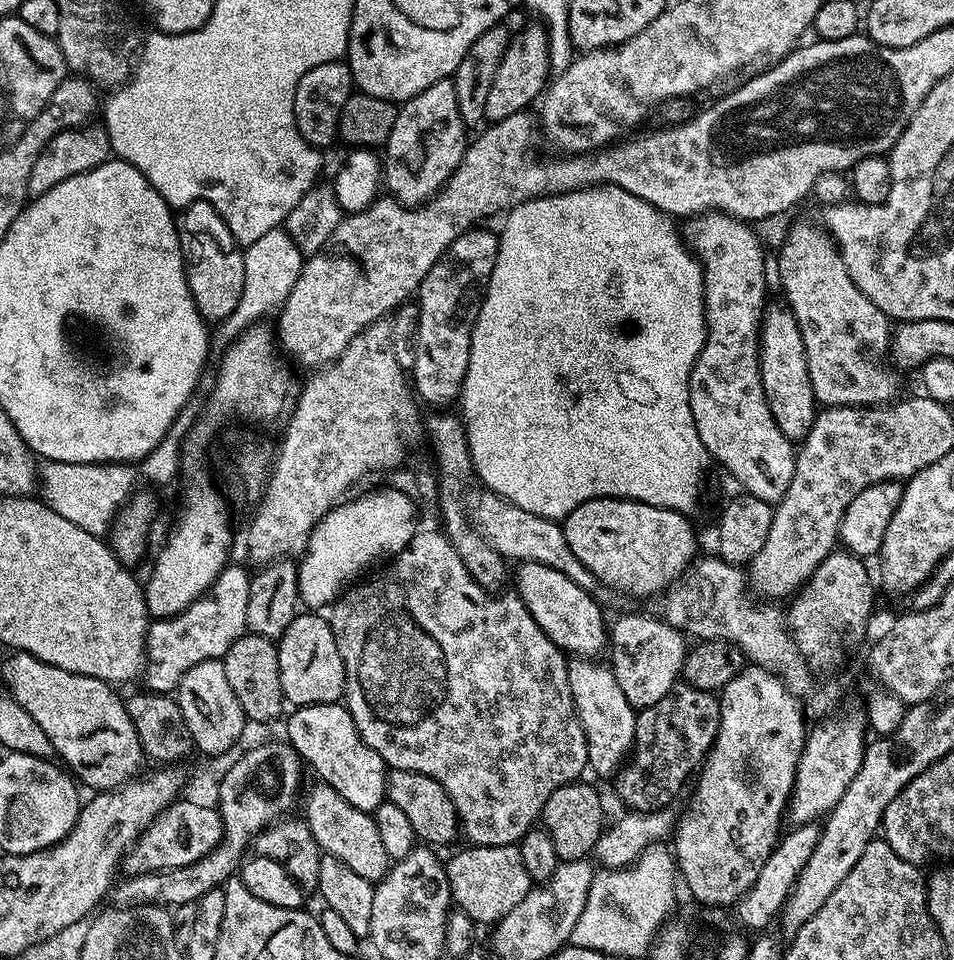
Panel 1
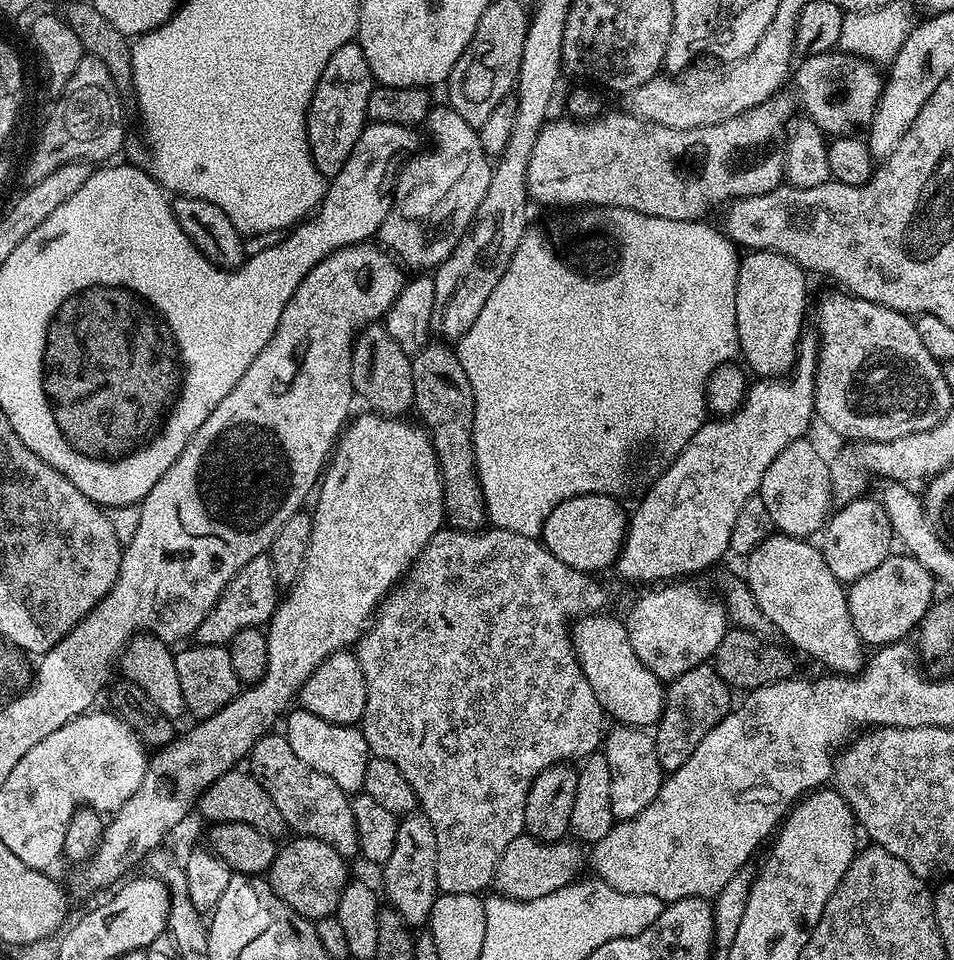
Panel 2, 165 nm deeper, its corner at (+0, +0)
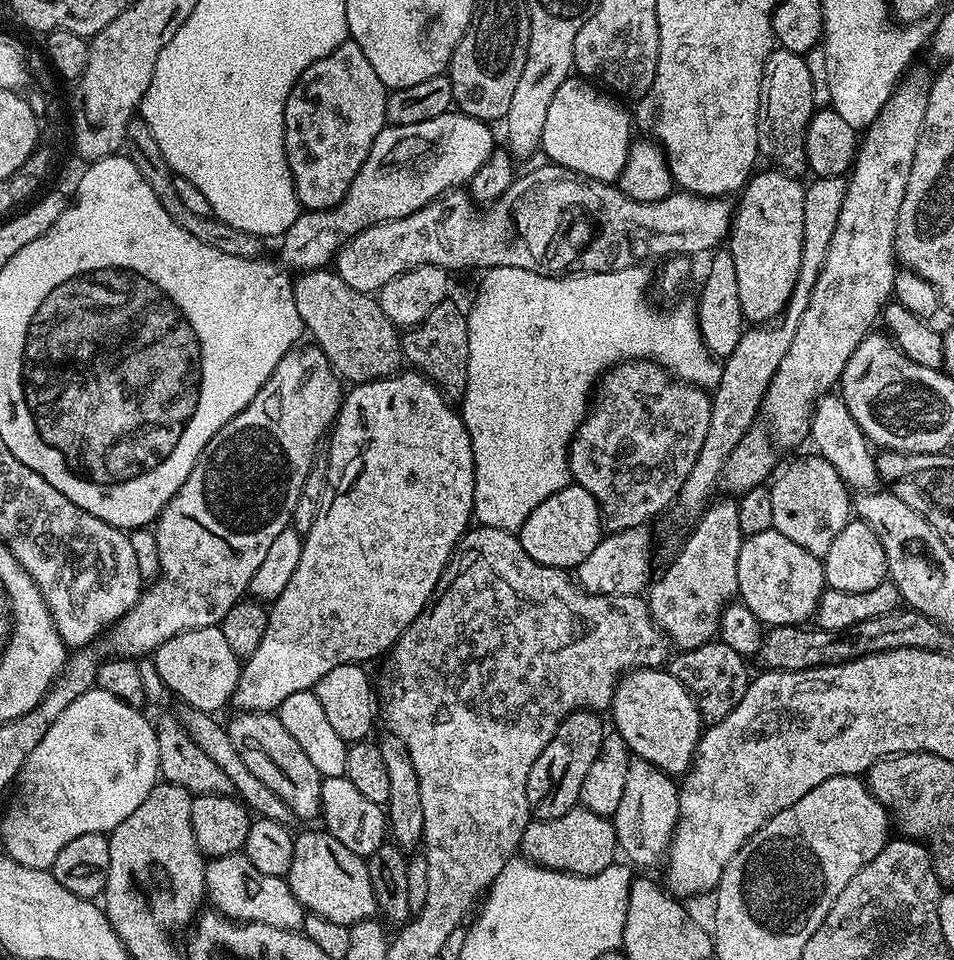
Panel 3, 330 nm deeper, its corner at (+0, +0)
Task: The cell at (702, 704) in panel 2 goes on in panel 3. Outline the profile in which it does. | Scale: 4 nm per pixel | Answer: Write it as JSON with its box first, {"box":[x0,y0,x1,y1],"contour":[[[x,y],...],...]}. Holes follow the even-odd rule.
{"box":[666,638,750,725],"contour":[[[713,638],[697,648],[677,651],[667,661],[666,671],[678,678],[682,686],[686,686],[688,693],[700,706],[701,721],[709,725],[722,722],[722,718],[726,718],[726,714],[730,714],[730,710],[734,710],[734,706],[742,702],[742,694],[746,694],[750,683],[748,668],[744,664],[747,664],[745,657],[730,650],[730,646],[726,646],[723,640]]]}

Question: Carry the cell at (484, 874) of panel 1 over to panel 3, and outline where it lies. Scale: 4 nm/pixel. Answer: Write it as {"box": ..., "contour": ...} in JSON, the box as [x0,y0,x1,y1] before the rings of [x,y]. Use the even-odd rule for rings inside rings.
{"box":[519,806,618,876],"contour":[[[577,806],[553,820],[529,819],[519,846],[525,860],[552,868],[556,872],[569,872],[575,876],[593,876],[614,863],[618,856],[615,823],[607,816],[599,816],[589,808]]]}

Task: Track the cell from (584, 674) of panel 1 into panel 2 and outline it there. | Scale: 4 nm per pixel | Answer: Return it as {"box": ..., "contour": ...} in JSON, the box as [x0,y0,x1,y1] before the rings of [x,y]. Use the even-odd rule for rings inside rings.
{"box":[602,724,666,821],"contour":[[[616,724],[607,729],[602,740],[602,751],[610,766],[610,806],[617,821],[632,820],[658,794],[664,784],[666,773],[658,762],[656,741],[645,729],[631,728],[629,724]]]}

